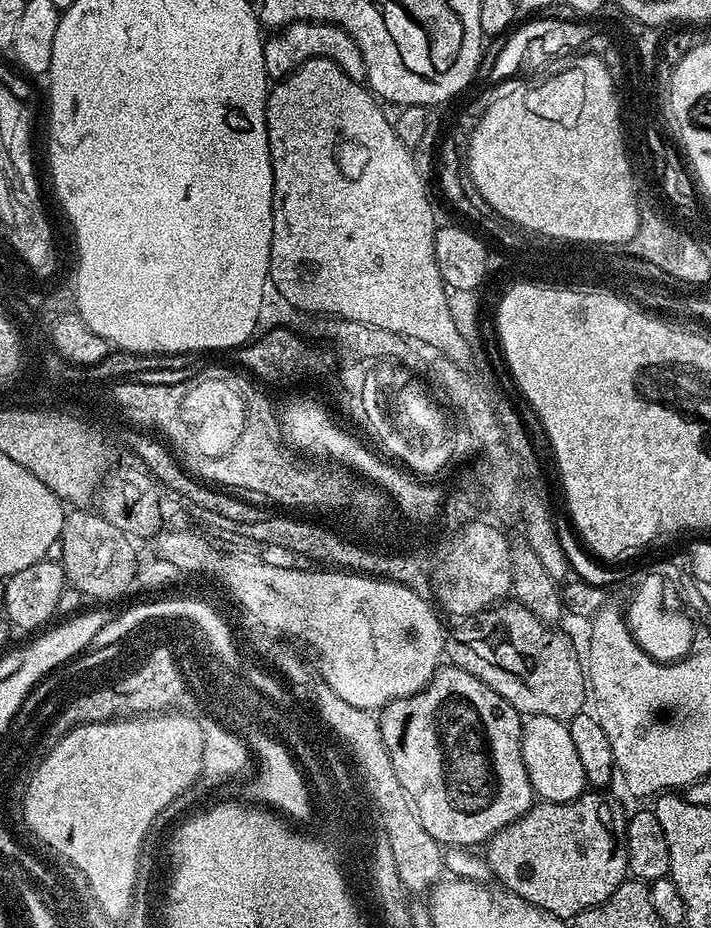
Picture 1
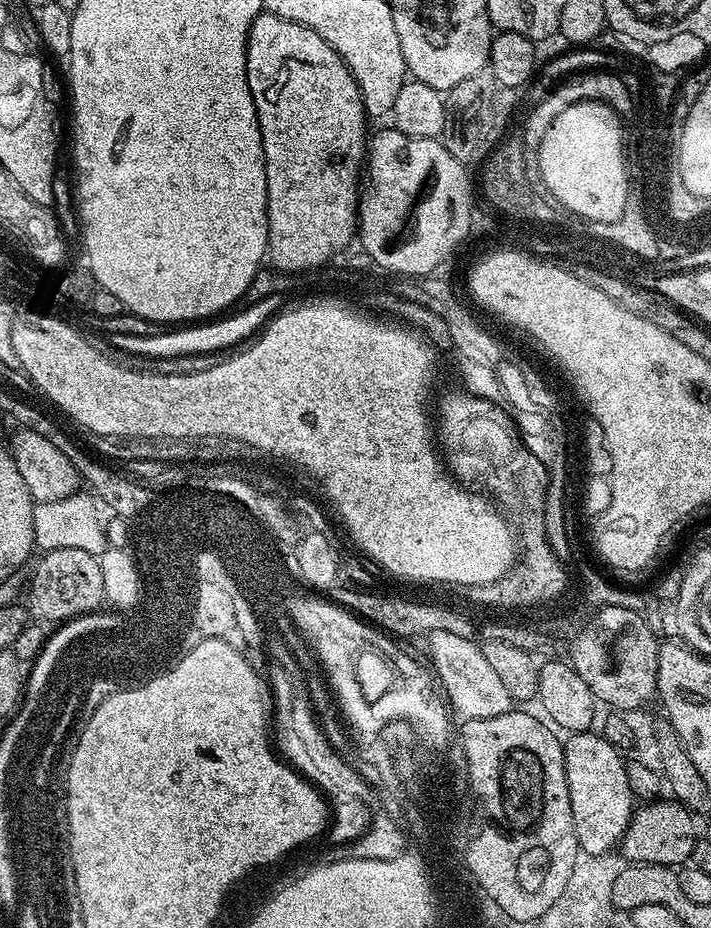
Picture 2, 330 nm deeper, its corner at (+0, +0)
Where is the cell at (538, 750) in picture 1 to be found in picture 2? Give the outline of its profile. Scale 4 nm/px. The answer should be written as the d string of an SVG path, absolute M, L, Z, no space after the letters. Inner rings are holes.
M596 730L571 733L563 741L564 769L566 770L566 786L570 790L570 810L574 814L574 834L580 843L580 850L598 856L609 855L612 847L619 845L624 839L624 832L632 820L634 797L627 782L628 764L620 757L621 749L608 741L607 735L596 733Z

